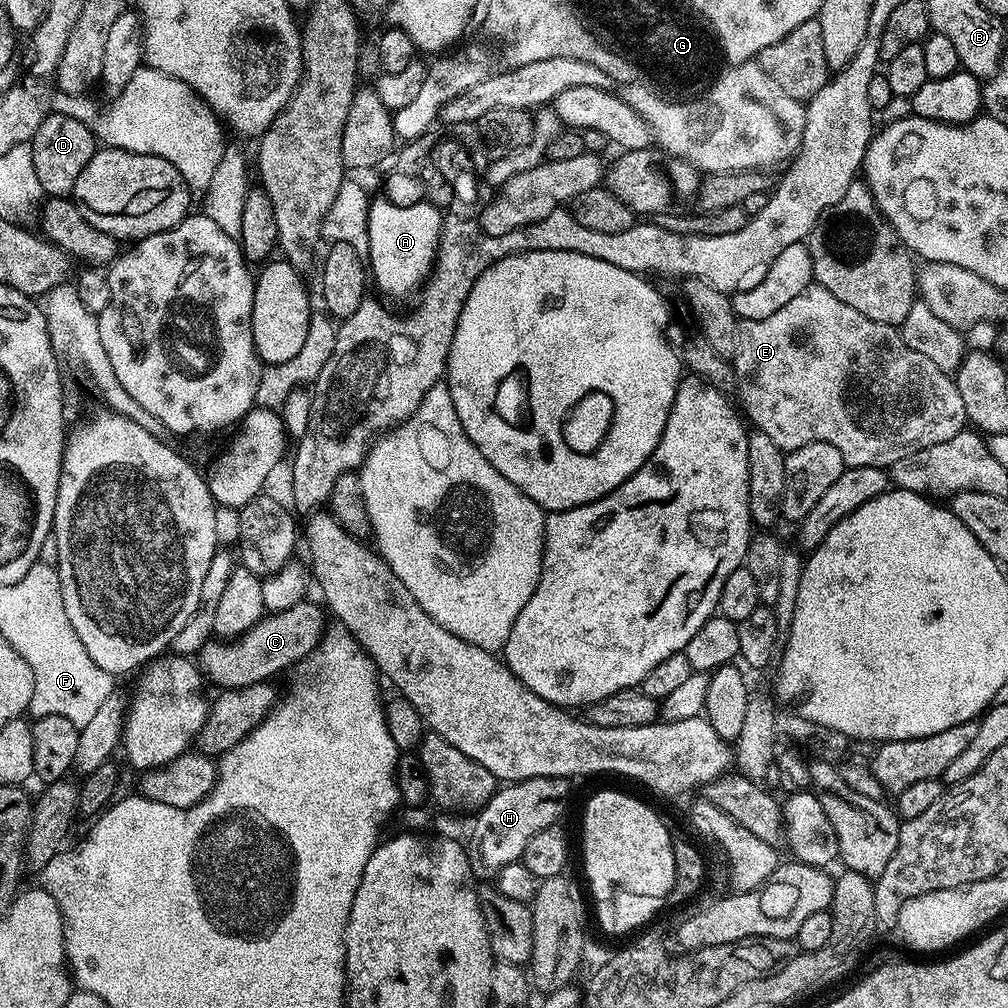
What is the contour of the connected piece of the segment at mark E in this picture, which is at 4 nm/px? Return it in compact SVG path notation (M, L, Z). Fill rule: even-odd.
M811 283L798 298L786 302L782 310L770 314L770 318L757 320L740 320L736 329L736 355L734 357L736 370L736 387L738 397L744 403L743 411L748 411L747 419L752 419L751 427L755 431L767 434L774 446L784 449L785 453L793 452L798 446L806 446L806 442L830 442L830 446L838 446L838 454L842 454L845 465L850 468L882 468L891 469L898 458L906 458L906 454L914 454L926 446L938 446L938 442L946 442L954 438L954 434L965 431L968 419L968 405L962 388L955 384L953 377L947 372L938 370L930 358L918 354L918 350L910 350L900 336L899 327L882 322L874 322L866 318L866 314L858 314L851 306L846 306L839 298L834 298L830 290L826 290L818 283Z

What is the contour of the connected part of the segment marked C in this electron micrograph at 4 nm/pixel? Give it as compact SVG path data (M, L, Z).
M304 599L296 606L275 614L266 614L243 636L235 638L213 638L200 647L198 665L209 681L217 684L217 689L241 688L271 681L271 676L289 669L305 660L325 633L324 616L326 612L319 603L311 604L311 599Z

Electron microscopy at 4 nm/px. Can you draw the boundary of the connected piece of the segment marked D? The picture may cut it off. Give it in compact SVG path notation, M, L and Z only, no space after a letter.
M55 110L49 111L48 117L38 126L38 134L31 140L32 157L34 158L34 174L38 174L38 182L42 186L45 197L71 197L74 182L78 182L78 174L86 170L86 162L98 151L95 132L83 120L67 116Z

